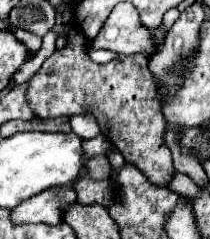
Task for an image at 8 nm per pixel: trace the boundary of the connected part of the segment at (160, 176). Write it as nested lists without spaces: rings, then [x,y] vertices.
[[[72,27],[68,31],[66,47],[56,49],[26,83],[30,109],[40,119],[92,113],[98,119],[100,131],[120,149],[128,163],[136,165],[154,185],[168,185],[174,165],[172,153],[168,153],[168,147],[164,145],[164,129],[168,123],[162,113],[162,95],[148,69],[152,53],[120,55],[106,65],[98,65],[86,55],[84,43],[84,33],[78,27]]]

